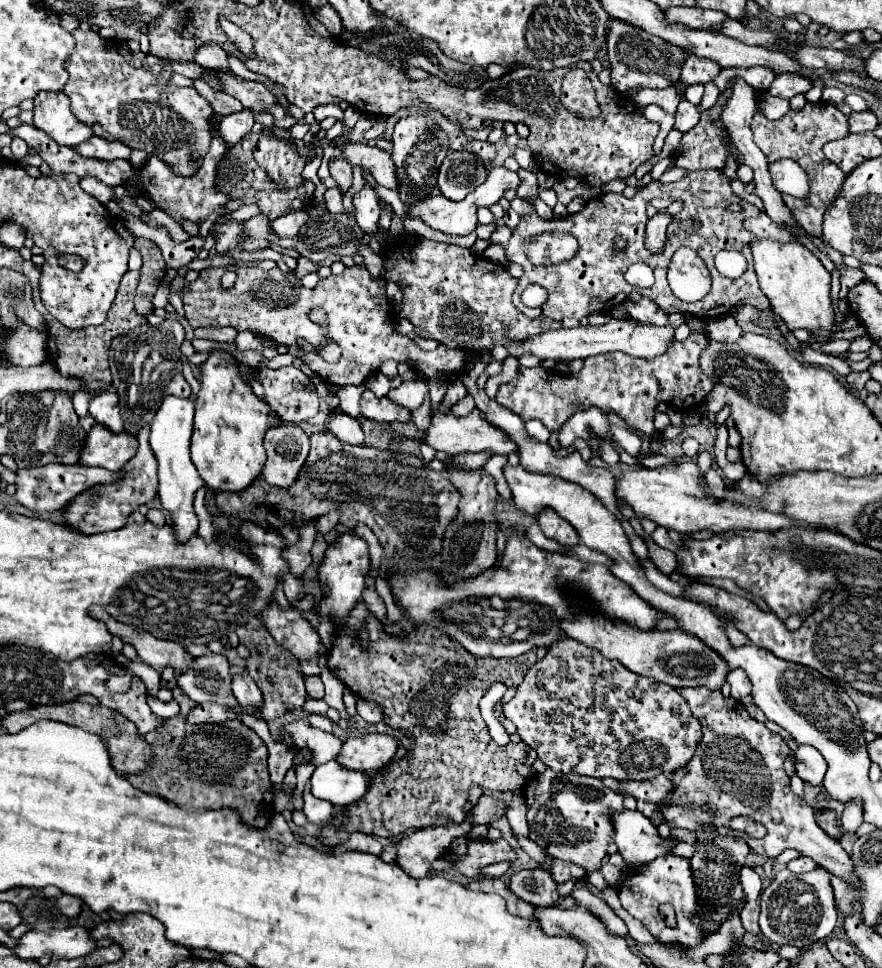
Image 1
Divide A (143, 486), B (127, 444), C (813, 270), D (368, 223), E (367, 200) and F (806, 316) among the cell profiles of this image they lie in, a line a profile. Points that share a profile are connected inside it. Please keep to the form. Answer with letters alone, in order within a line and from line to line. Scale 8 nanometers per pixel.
A
B
C F
D E

